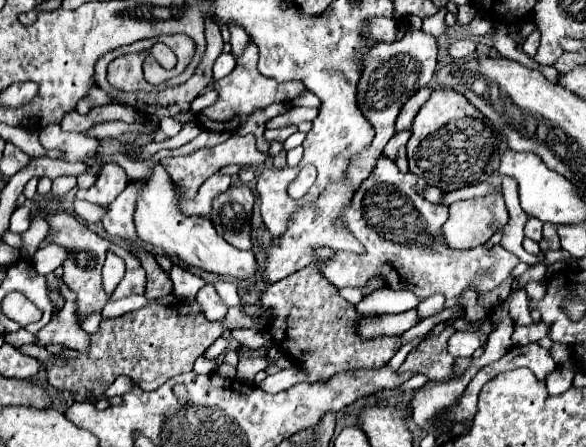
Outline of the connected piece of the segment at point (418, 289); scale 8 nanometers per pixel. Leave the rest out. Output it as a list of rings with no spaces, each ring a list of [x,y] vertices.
[[[386,157],[378,159],[378,165],[374,167],[370,179],[366,179],[366,183],[362,183],[362,187],[358,189],[358,195],[354,195],[354,203],[350,205],[350,211],[346,211],[346,215],[342,215],[342,219],[346,223],[350,223],[350,231],[354,233],[354,237],[364,243],[366,255],[338,251],[332,261],[320,265],[322,273],[326,273],[326,279],[332,285],[336,285],[336,287],[364,287],[372,275],[380,275],[388,283],[388,265],[390,265],[400,275],[400,281],[404,283],[404,287],[410,289],[420,299],[426,299],[426,297],[436,295],[436,293],[442,293],[442,295],[446,295],[446,299],[450,299],[450,297],[458,297],[468,285],[478,287],[480,293],[488,293],[510,275],[510,271],[518,265],[518,257],[504,251],[500,245],[496,245],[492,251],[488,251],[484,245],[474,247],[474,249],[466,249],[466,251],[450,251],[446,245],[442,245],[440,227],[446,221],[448,209],[442,205],[424,201],[420,197],[418,189],[420,189],[420,185],[418,185],[416,175],[410,175],[410,173],[402,175],[398,171],[398,167],[394,163],[390,163],[390,159],[386,159]]]

